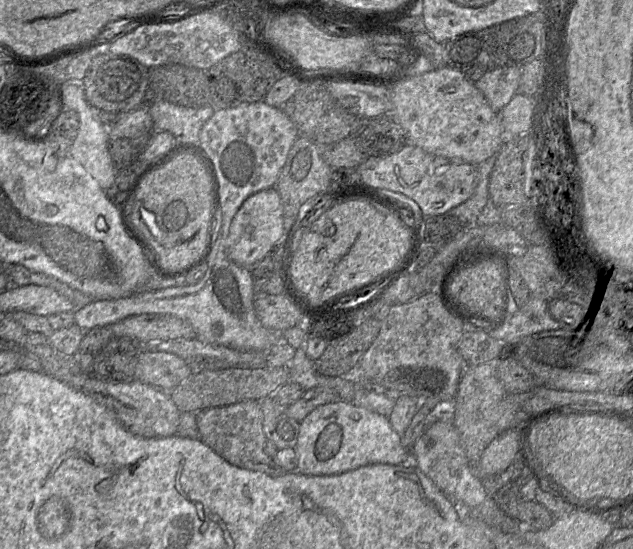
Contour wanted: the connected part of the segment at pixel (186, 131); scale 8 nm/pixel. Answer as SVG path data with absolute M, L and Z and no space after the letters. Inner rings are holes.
M157 100L150 105L142 106L147 107L152 117L153 131L168 131L175 137L176 142L181 142L182 144L199 142L201 128L215 112L214 107L210 104L199 108L191 108L175 105L165 100Z

